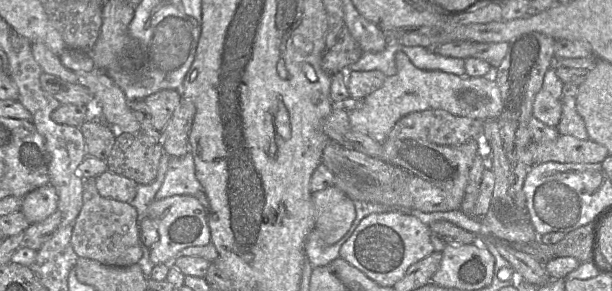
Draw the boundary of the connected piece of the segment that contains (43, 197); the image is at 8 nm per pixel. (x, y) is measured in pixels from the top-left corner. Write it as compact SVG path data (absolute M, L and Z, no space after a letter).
M49 183L29 192L22 198L21 212L31 225L55 213L57 206L58 195L54 186Z

